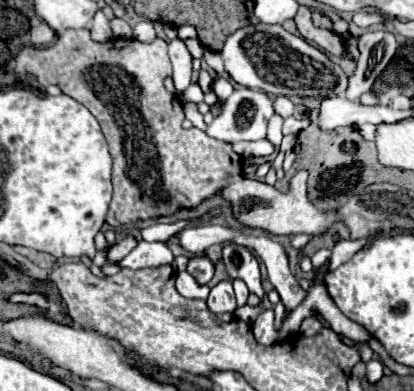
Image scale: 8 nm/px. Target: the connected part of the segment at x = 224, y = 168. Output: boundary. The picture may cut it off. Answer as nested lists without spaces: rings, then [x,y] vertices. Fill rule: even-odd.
[[[66,30],[58,42],[50,48],[24,48],[16,56],[16,72],[18,74],[34,74],[42,88],[56,84],[60,90],[84,104],[92,116],[102,126],[102,132],[108,140],[110,156],[114,160],[112,166],[112,184],[114,198],[110,204],[110,212],[106,222],[116,228],[118,224],[132,224],[138,220],[172,216],[180,208],[196,208],[210,196],[220,196],[232,204],[234,218],[248,226],[260,228],[270,234],[320,234],[328,226],[328,214],[320,212],[306,198],[306,178],[308,172],[300,170],[292,178],[292,188],[288,192],[278,192],[274,186],[268,186],[260,180],[242,176],[242,158],[232,150],[228,142],[220,142],[210,138],[206,132],[188,132],[180,126],[184,116],[180,100],[164,88],[164,78],[172,74],[168,44],[156,38],[152,44],[138,42],[134,38],[122,40],[114,38],[104,44],[94,42],[88,30]]]

